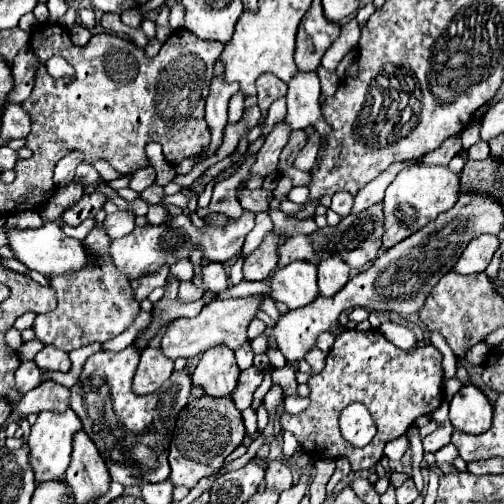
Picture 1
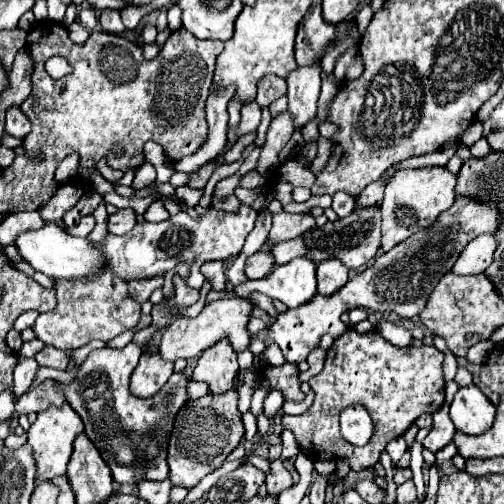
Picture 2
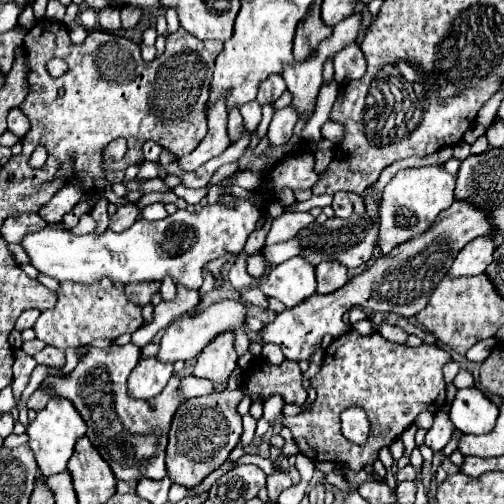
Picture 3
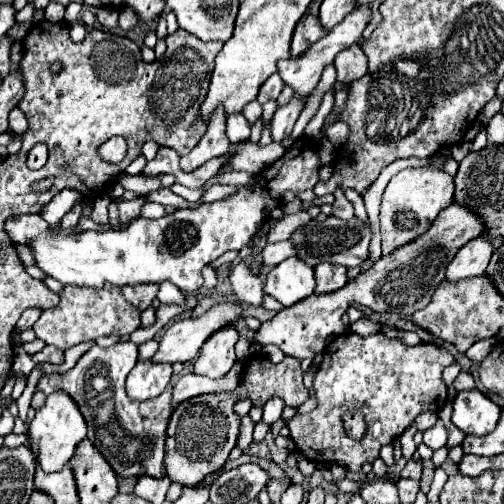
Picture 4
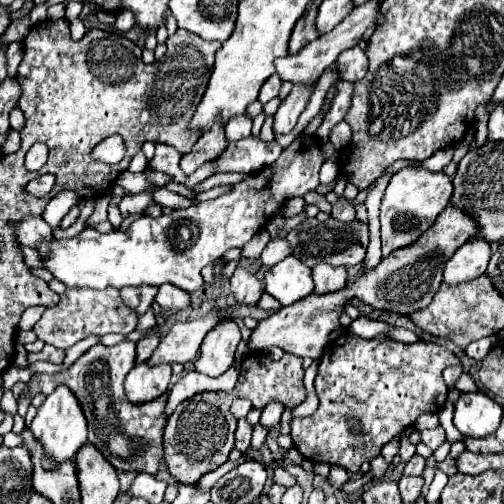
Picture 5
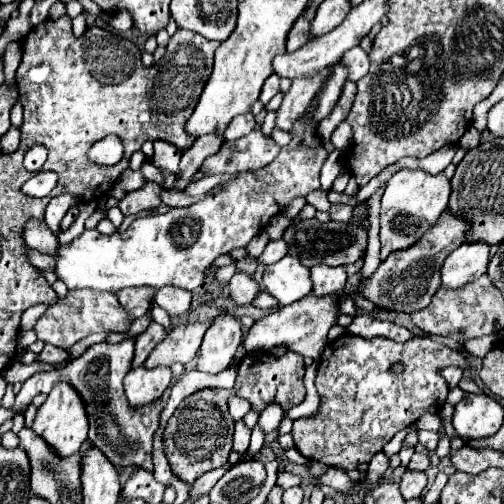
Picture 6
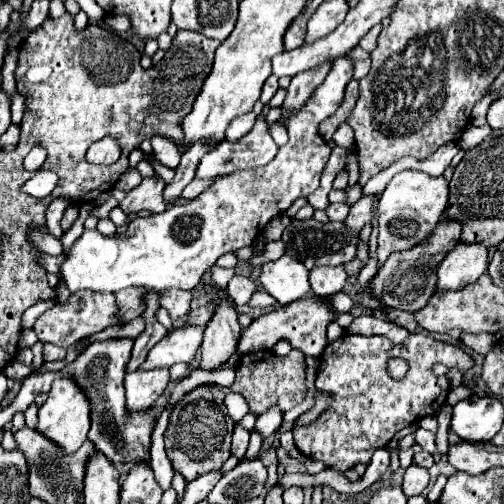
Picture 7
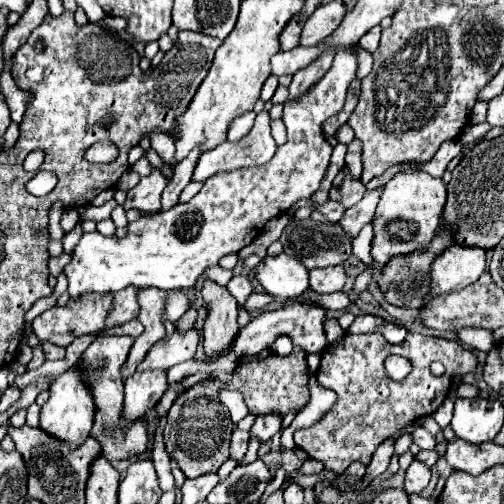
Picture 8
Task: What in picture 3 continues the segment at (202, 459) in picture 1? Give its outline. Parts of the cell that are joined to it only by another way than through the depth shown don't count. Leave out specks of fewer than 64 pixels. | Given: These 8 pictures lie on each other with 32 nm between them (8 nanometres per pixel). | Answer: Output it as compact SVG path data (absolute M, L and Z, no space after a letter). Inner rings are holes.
M238 388L182 402L180 410L174 414L166 448L168 476L174 484L194 488L202 482L204 476L208 476L212 470L220 468L226 462L232 448L240 442L242 420L236 410L240 398L242 390Z

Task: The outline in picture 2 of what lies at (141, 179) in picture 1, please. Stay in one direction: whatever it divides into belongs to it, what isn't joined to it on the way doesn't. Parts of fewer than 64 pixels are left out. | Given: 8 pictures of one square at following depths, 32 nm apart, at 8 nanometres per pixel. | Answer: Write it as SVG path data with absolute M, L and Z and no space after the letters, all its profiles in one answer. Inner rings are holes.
M146 162L146 164L142 164L142 168L136 170L136 176L132 180L132 188L142 190L142 188L150 186L154 180L156 180L156 170L154 170L154 166L150 162Z

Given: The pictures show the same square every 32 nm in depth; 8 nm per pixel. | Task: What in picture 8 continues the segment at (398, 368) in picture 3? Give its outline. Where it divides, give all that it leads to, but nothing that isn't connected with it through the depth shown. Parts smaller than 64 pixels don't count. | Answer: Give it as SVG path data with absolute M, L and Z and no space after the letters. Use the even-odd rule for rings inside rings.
M344 334L338 342L326 346L316 372L316 382L322 388L334 390L338 398L322 420L310 428L296 430L294 442L310 458L324 462L324 468L336 474L344 474L346 468L358 460L368 466L374 450L384 440L418 418L434 414L448 398L454 374L466 376L474 372L476 364L476 356L452 340L408 334L402 344L394 346L388 344L382 334ZM392 354L404 356L412 364L412 372L402 382L394 382L386 376L384 360ZM436 360L446 366L446 374L434 376L430 372L430 364Z

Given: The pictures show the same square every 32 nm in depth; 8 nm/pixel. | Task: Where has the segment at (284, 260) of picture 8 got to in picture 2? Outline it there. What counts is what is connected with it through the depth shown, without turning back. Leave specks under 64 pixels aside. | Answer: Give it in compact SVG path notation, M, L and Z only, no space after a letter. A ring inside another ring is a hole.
M296 258L284 266L276 266L264 280L248 280L234 288L238 297L246 298L250 292L262 292L274 300L284 302L288 308L298 308L316 296L316 264L308 258Z

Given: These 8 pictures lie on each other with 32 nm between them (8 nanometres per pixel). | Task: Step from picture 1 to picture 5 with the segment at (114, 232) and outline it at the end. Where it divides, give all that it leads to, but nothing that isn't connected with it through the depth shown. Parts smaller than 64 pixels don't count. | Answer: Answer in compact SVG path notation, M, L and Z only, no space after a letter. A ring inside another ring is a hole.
M146 190L146 192L140 192L140 194L132 194L132 196L124 196L120 200L118 208L120 208L122 218L128 218L128 216L140 214L148 204L152 204L152 190Z

